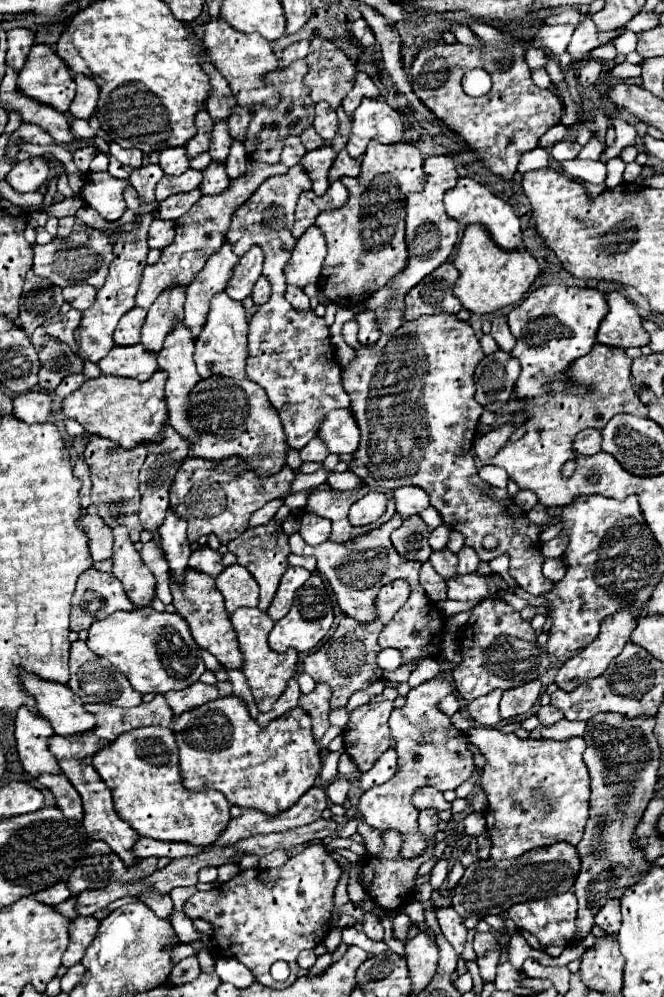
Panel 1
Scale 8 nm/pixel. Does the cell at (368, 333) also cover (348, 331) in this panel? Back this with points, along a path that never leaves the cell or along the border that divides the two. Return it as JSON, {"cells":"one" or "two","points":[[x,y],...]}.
{"cells":"two","points":[[355,318],[356,322],[359,324],[357,339],[359,340],[359,343],[361,343],[362,346]]}

